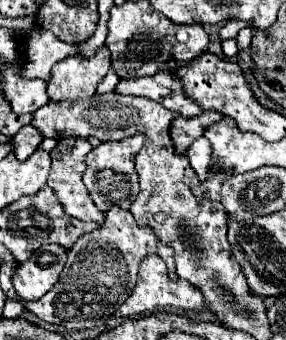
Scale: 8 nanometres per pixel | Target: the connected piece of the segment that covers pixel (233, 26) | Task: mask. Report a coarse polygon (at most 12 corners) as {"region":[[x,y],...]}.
{"region":[[239,20],[229,22],[219,30],[219,40],[235,38],[243,24]]}

